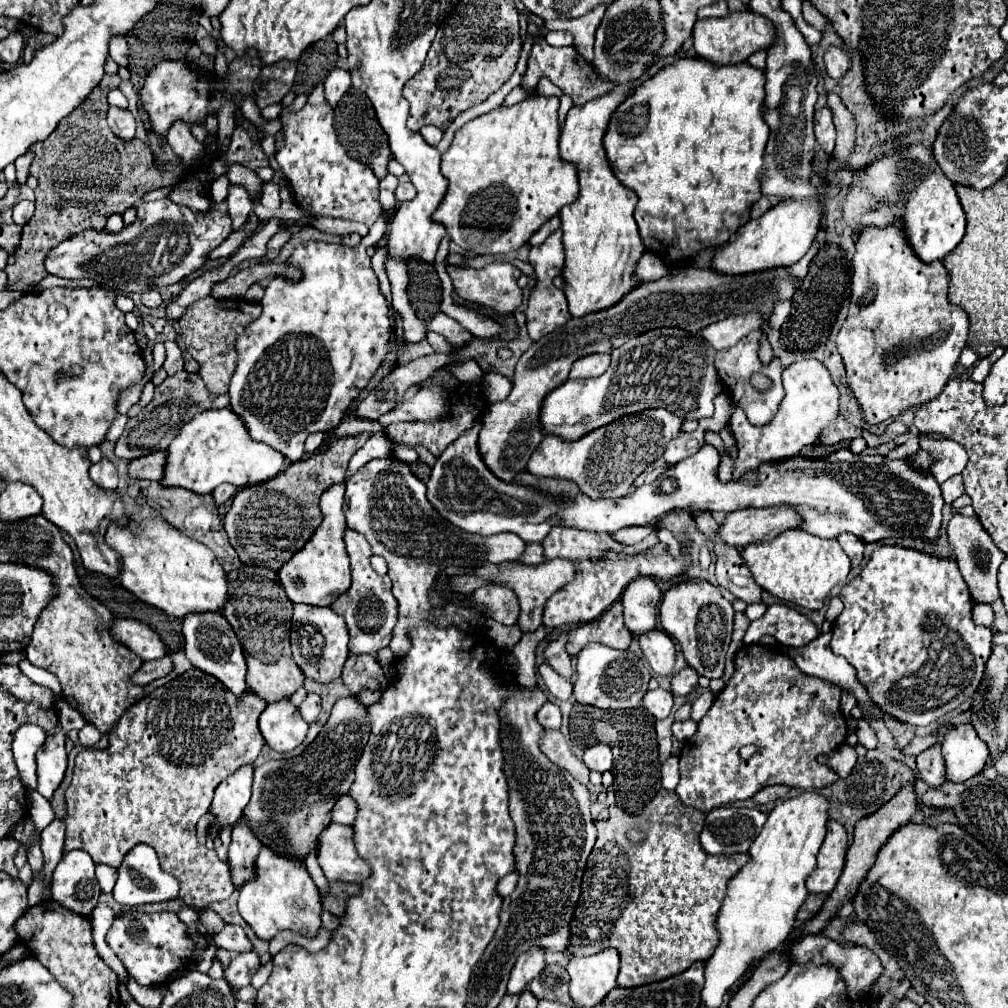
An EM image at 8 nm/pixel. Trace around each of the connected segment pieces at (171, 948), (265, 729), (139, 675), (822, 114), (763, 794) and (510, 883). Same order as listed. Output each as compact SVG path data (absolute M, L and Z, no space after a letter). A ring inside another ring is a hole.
M174 912L120 914L116 916L112 928L108 930L106 940L114 950L114 954L126 966L128 974L140 986L156 986L166 982L176 970L184 970L190 964L190 958L194 952L194 942L186 934L186 926L178 920Z
M280 700L268 704L266 712L262 712L260 732L272 750L290 752L304 742L308 724L290 700Z
M164 656L164 658L154 660L154 662L144 662L142 668L132 676L132 682L140 684L140 686L146 686L152 680L158 680L158 678L166 676L168 672L172 672L172 668L174 668L174 664L172 664L170 656Z
M824 106L822 110L816 110L816 116L814 116L814 134L816 134L816 142L822 146L822 150L826 154L832 154L834 140L836 140L836 130L834 130L834 124L832 124L830 108Z
M780 784L780 786L766 786L766 788L762 788L760 792L756 792L756 794L754 794L754 802L758 802L758 804L774 802L774 800L784 798L790 790L792 790L790 786L782 786L782 784Z
M510 872L510 874L506 874L506 876L498 882L498 894L502 898L510 896L510 894L514 892L514 888L516 888L516 880L518 880L518 872Z

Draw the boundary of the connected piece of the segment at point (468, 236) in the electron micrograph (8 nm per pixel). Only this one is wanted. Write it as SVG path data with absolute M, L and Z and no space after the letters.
M528 96L524 102L508 108L500 106L456 130L448 152L442 156L442 174L448 180L448 188L442 206L434 210L434 222L442 224L450 240L464 252L484 256L518 250L544 222L578 198L576 170L562 162L558 154L558 104L556 96Z

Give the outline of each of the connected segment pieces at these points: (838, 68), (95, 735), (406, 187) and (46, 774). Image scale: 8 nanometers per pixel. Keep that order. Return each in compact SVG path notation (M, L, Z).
M830 46L824 54L824 64L826 64L828 76L842 78L850 70L850 56L842 48Z
M86 724L82 730L80 730L80 742L84 746L90 746L92 742L98 742L102 738L102 734L92 726L92 724Z
M404 182L404 184L398 184L398 188L396 188L396 200L398 200L398 202L404 202L404 200L412 200L412 198L414 198L414 194L416 194L416 190L414 190L412 182Z
M56 732L46 738L46 742L36 752L36 764L38 764L38 792L44 798L52 800L56 788L64 780L64 772L68 766L62 732Z

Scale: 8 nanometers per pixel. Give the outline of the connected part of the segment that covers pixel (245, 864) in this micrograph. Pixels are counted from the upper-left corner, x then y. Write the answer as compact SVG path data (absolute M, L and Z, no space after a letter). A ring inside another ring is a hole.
M236 824L236 828L232 830L232 844L228 850L228 866L236 890L240 890L242 884L246 884L246 880L254 880L254 860L258 858L258 848L262 848L262 844L250 832L248 824Z

